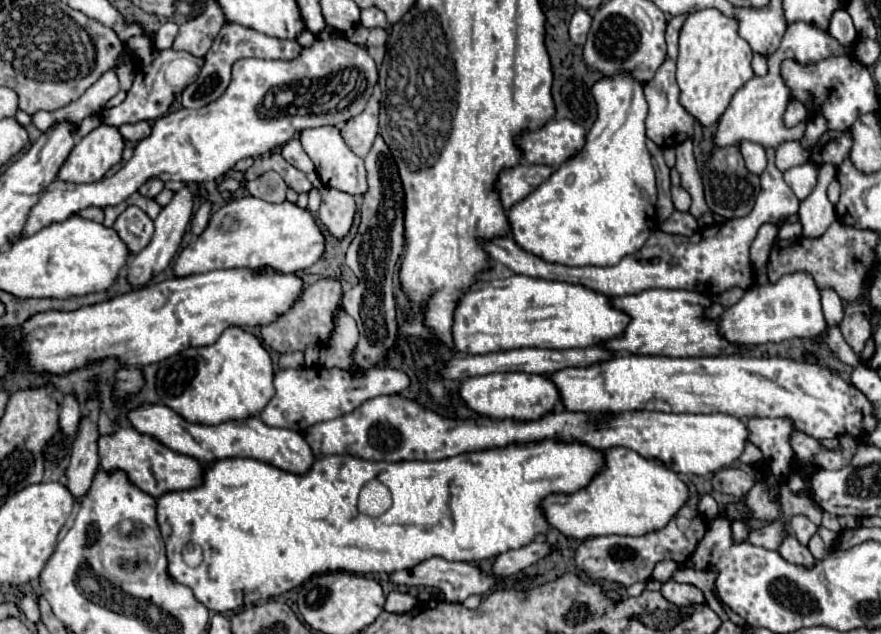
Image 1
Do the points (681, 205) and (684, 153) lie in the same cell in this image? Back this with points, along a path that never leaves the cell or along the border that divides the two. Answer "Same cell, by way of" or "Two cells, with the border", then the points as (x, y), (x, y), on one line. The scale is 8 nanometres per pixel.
Two cells, with the border (675, 168), (679, 173), (681, 186), (690, 194), (691, 197), (689, 211)

